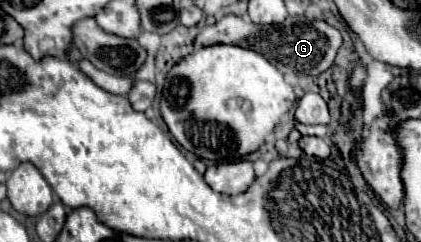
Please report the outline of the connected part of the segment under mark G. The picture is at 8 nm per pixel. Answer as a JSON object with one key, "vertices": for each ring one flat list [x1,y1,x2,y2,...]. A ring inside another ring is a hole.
{"vertices":[[288,16,282,24,268,26,256,26,250,20,242,18,222,18,216,24,206,26,198,34,198,44,236,44,242,48,250,48,266,56,266,60,272,62,282,74,294,76,318,76,332,64,328,60,328,38,322,32,318,32,310,22,304,24,304,20,298,16]]}

